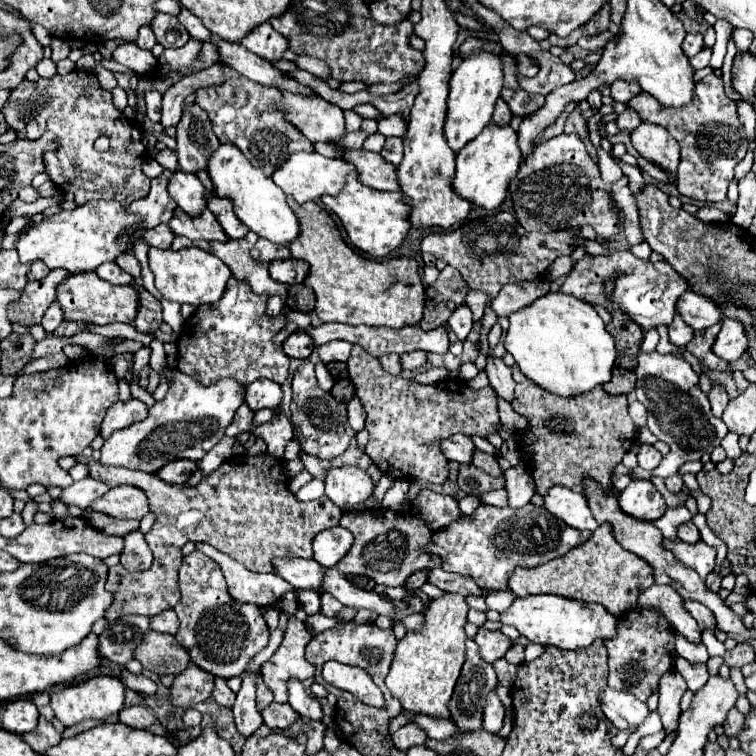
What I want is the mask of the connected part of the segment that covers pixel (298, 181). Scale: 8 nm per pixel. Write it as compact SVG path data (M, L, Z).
M298 152L294 156L290 156L290 160L286 160L274 174L272 180L286 192L292 194L294 200L298 204L310 202L310 200L320 200L322 196L336 196L338 192L342 192L342 188L346 186L346 178L350 172L354 172L356 168L352 164L348 164L342 158L326 158L318 152Z

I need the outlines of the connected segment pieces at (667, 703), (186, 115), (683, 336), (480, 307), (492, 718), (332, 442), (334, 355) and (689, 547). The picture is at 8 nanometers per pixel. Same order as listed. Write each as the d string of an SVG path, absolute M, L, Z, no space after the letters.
M670 670L662 676L660 680L660 704L658 704L658 714L662 718L666 734L672 734L678 726L678 716L680 716L680 698L686 692L686 682L684 678L676 672Z
M190 106L182 112L182 120L176 126L178 136L178 164L182 172L200 172L206 170L206 160L210 152L218 150L222 142L214 136L208 114L200 106Z
M678 314L674 316L672 324L668 326L668 332L670 332L670 340L676 346L686 346L686 342L690 342L694 336L694 330L686 322L682 322L682 318Z
M470 290L470 294L466 296L466 306L472 310L474 320L481 320L488 302L488 294L482 291Z
M494 692L488 694L486 698L486 708L484 708L484 718L482 718L482 730L490 734L498 734L504 726L504 706L498 700Z
M304 362L292 378L292 422L296 426L302 450L308 454L314 454L318 458L334 458L340 456L348 444L350 438L354 438L352 428L346 422L346 404L344 402L328 402L330 394L326 394L322 388L318 388L316 376L314 376L314 364Z
M334 340L330 344L318 346L318 356L324 364L328 364L328 362L346 362L348 356L350 356L350 348L352 348L350 342Z
M682 540L676 542L666 542L664 544L668 550L672 550L672 554L688 568L696 570L700 574L700 578L706 578L712 570L714 570L714 560L716 560L716 548L708 546L704 542L696 542L696 544L686 544Z

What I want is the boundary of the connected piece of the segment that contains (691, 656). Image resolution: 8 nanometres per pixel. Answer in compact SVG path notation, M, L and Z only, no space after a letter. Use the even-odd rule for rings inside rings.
M676 634L674 644L676 644L676 652L678 652L682 658L686 658L688 662L692 662L692 664L708 662L708 658L710 658L710 654L708 654L708 650L706 650L704 642L690 644L682 634Z

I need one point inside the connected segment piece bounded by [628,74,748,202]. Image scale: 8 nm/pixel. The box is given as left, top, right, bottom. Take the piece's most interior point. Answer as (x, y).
(712, 140)

